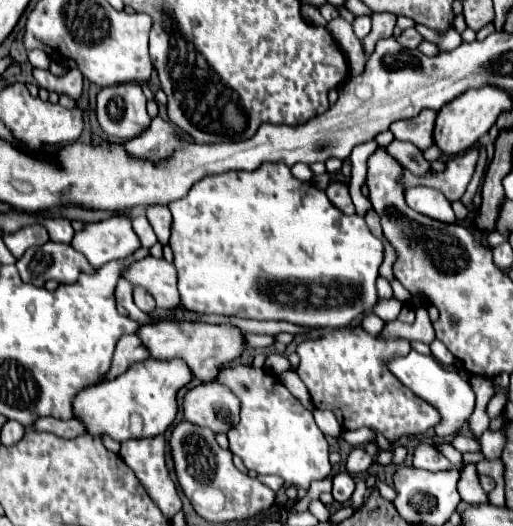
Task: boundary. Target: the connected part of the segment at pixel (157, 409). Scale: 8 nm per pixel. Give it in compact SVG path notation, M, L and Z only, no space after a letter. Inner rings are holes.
M146 359L138 361L112 381L92 385L80 391L74 399L74 413L86 425L90 435L108 433L114 441L130 439L130 415L138 413L142 417L142 437L154 437L164 433L178 413L178 391L192 381L190 367L182 359Z

